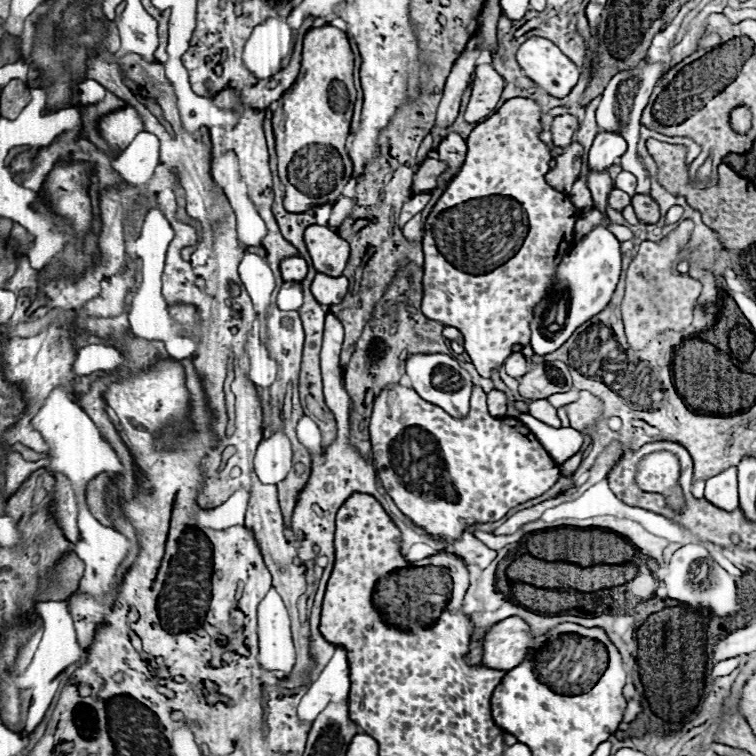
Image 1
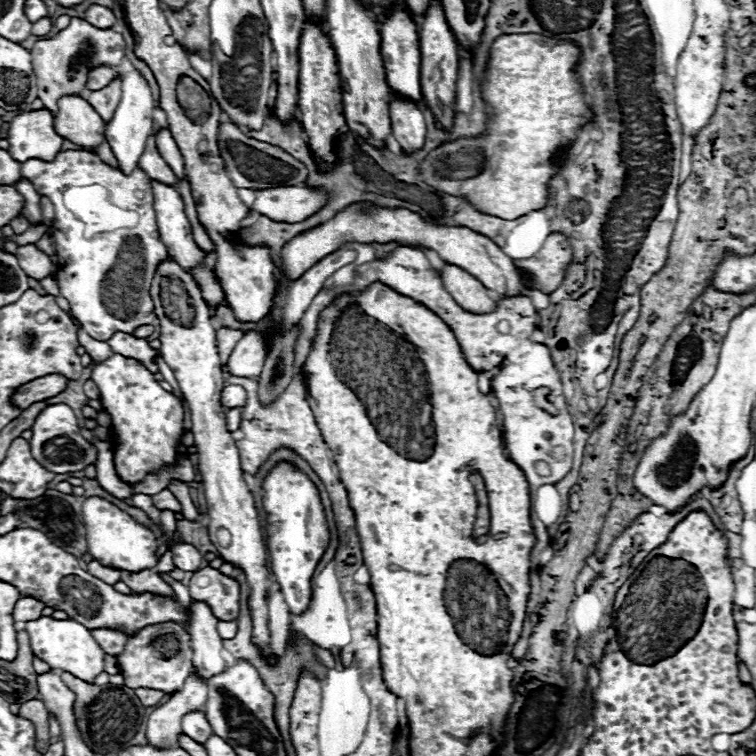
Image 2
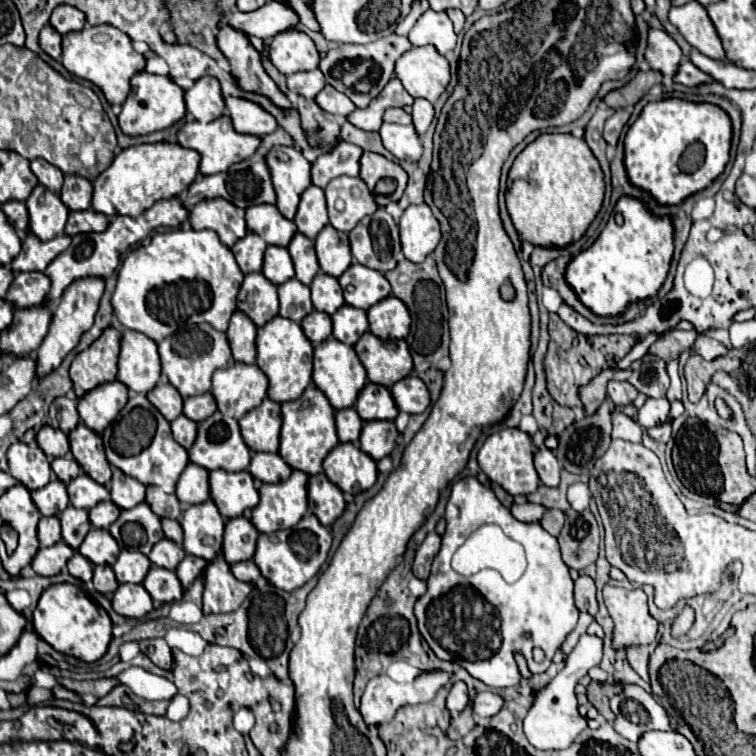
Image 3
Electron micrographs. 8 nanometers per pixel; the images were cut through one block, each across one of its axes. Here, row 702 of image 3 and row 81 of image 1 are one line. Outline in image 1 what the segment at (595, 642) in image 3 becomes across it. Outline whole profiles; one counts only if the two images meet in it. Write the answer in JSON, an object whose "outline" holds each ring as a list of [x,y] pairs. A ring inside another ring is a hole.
{"outline":[[[528,38],[516,58],[526,76],[554,98],[568,96],[580,78],[580,68],[544,38]]]}

